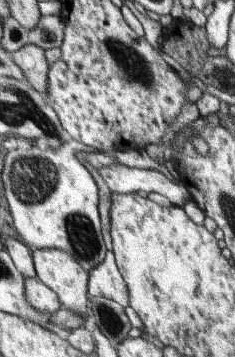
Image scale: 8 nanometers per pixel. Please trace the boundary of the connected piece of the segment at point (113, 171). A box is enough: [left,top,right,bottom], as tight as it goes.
[97,163,194,207]

